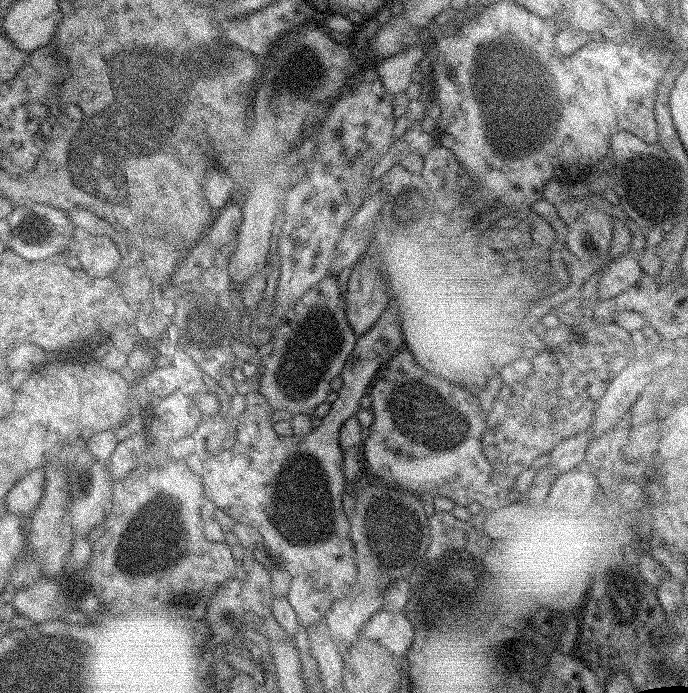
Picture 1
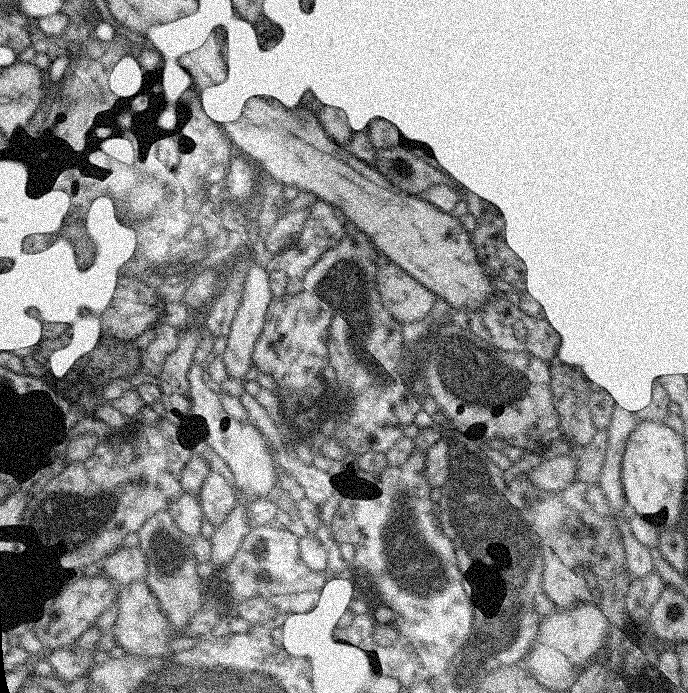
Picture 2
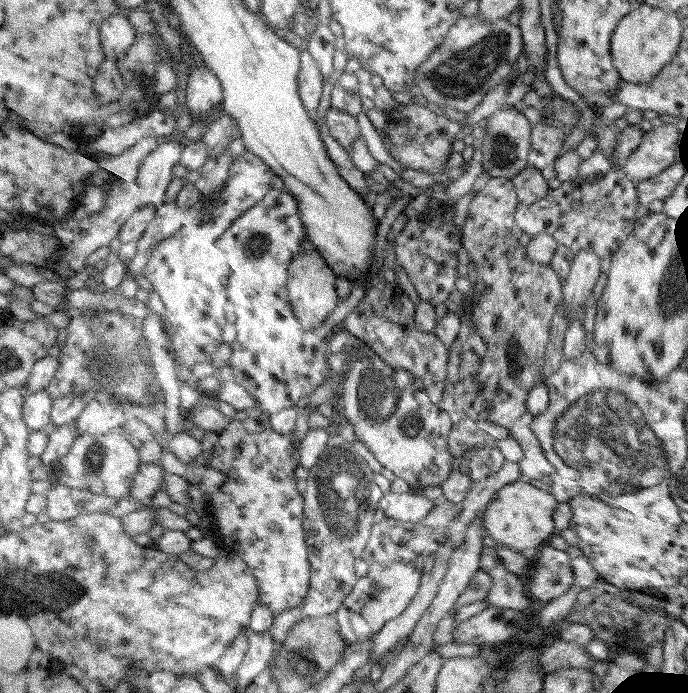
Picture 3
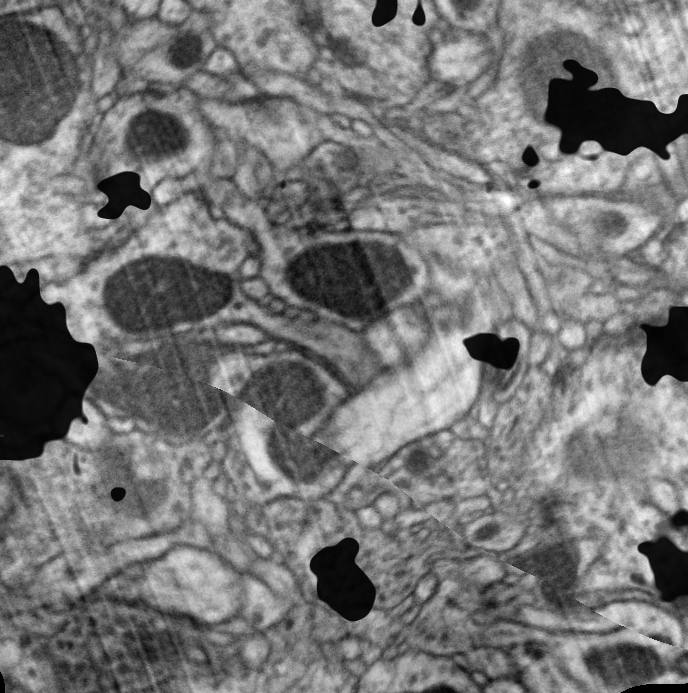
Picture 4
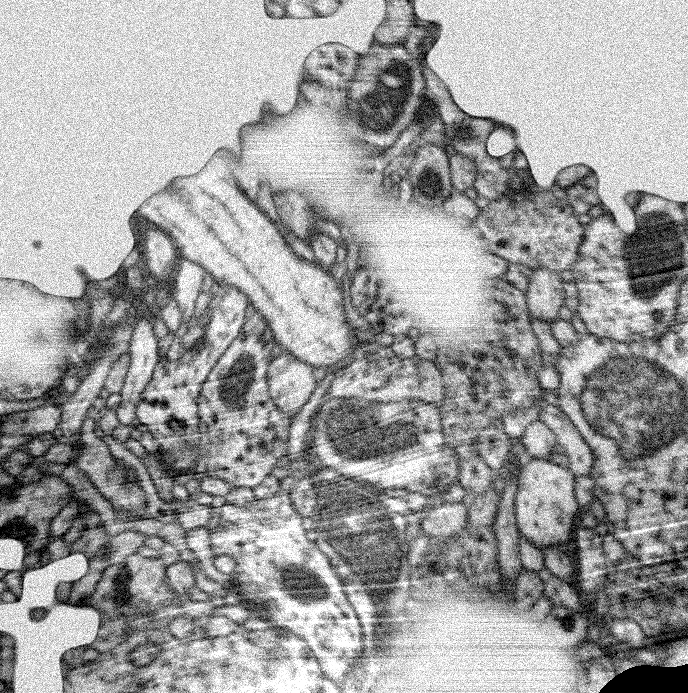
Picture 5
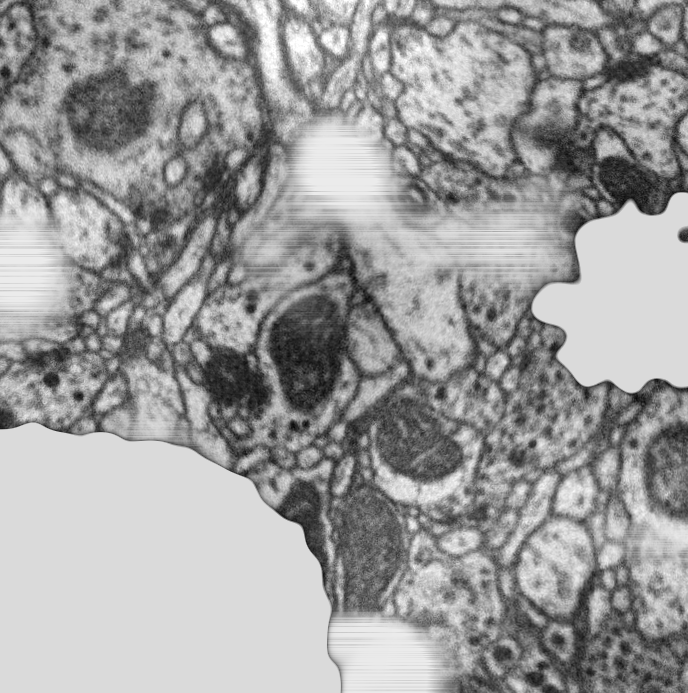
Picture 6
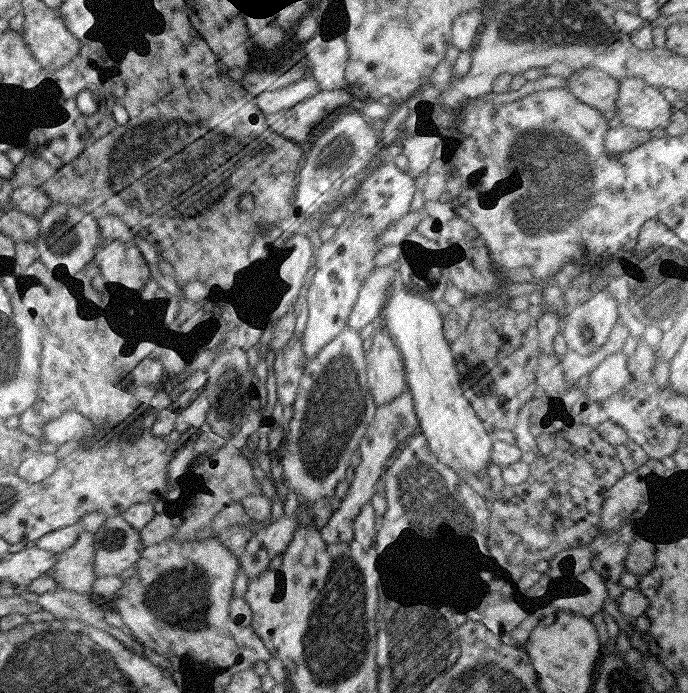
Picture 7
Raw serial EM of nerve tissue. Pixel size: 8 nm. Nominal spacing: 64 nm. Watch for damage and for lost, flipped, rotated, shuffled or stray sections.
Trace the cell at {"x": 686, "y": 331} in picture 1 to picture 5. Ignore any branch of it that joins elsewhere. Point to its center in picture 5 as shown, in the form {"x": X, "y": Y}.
{"x": 535, "y": 229}

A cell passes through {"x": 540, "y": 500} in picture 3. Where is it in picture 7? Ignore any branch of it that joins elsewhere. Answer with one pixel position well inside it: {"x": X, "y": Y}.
{"x": 566, "y": 651}

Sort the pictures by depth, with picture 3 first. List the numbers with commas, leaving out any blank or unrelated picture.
3, 5, 2, 6, 4, 7, 1

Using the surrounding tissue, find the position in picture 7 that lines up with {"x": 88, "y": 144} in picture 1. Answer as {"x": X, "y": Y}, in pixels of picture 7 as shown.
{"x": 130, "y": 151}

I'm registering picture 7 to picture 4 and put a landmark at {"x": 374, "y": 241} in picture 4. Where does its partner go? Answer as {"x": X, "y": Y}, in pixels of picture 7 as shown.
{"x": 309, "y": 380}

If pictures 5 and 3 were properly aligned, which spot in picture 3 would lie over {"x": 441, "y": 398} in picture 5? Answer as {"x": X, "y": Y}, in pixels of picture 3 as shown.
{"x": 437, "y": 390}

